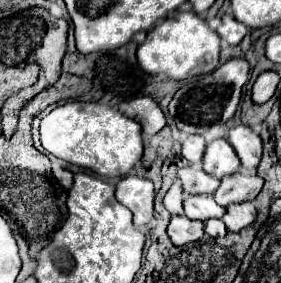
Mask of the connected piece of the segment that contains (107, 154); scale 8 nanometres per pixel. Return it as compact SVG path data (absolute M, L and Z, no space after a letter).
M71 101L55 107L41 121L41 143L55 157L85 167L101 177L123 177L143 157L141 129L135 119L101 103Z

